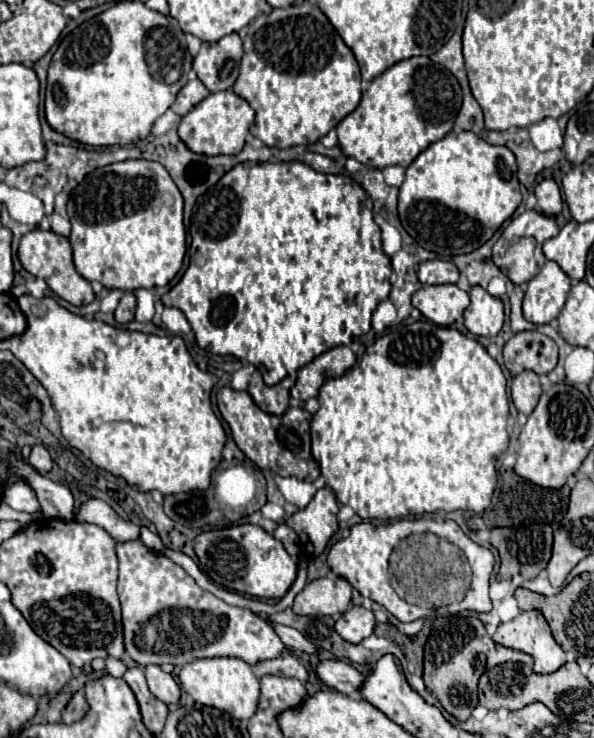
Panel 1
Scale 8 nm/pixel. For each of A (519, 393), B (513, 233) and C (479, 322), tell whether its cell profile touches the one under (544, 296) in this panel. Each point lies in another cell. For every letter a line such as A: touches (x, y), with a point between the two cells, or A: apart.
A: apart
B: touches (536, 274)
C: apart

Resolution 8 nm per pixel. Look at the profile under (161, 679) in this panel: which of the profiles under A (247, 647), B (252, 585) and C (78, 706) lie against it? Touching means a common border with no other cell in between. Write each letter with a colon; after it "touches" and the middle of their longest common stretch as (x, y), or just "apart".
A: touches (152, 663)
B: apart
C: apart

